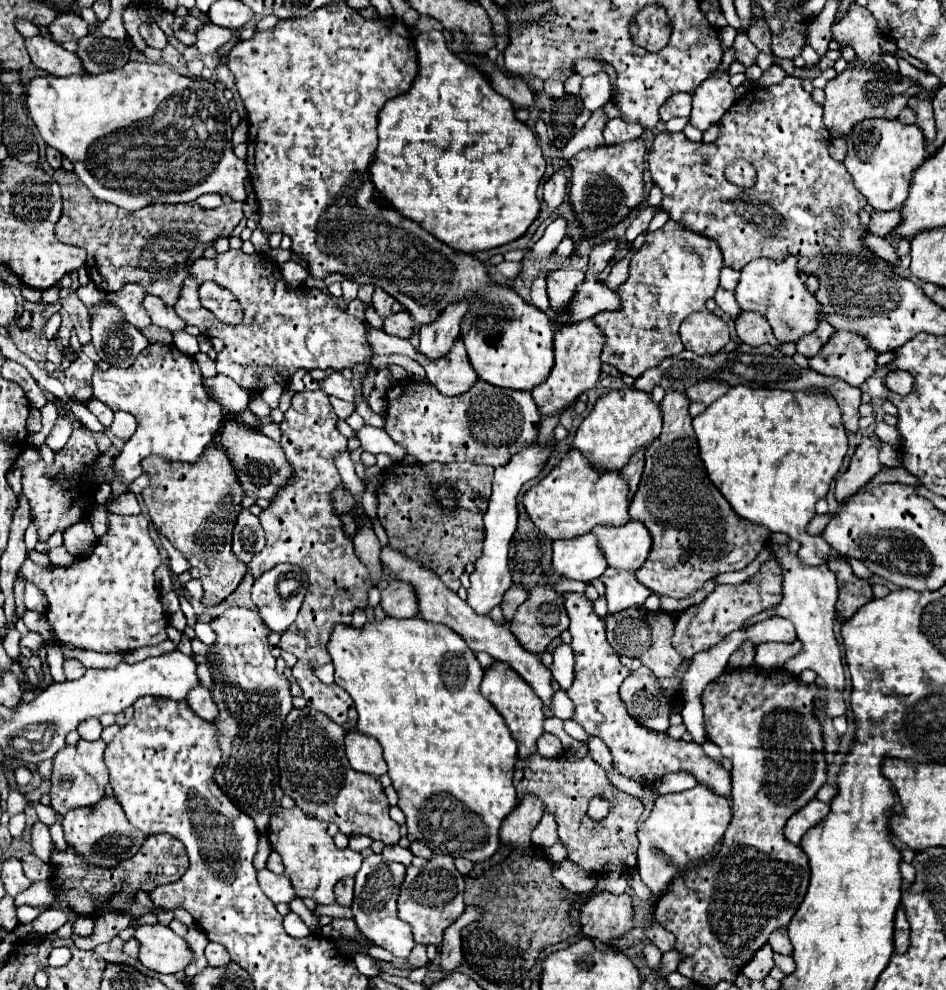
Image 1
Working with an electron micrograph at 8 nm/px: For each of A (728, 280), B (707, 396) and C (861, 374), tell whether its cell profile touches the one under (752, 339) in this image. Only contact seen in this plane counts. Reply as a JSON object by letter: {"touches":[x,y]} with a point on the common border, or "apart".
{"A":"apart","B":"apart","C":"apart"}

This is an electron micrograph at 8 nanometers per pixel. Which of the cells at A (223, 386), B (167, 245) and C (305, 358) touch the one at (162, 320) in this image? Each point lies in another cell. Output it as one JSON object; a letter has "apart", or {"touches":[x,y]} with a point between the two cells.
{"A":"apart","B":{"touches":[160,299]},"C":{"touches":[179,315]}}

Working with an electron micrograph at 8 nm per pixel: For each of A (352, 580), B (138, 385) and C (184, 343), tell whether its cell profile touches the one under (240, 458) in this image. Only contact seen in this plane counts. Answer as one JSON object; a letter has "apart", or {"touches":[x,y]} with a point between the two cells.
{"A":{"touches":[291,468]},"B":{"touches":[220,428]},"C":"apart"}

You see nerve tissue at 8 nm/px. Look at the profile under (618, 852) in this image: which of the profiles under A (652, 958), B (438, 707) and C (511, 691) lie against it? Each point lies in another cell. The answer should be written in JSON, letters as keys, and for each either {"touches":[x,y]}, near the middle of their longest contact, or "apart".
{"A":"apart","B":{"touches":[513,783]},"C":{"touches":[528,758]}}

